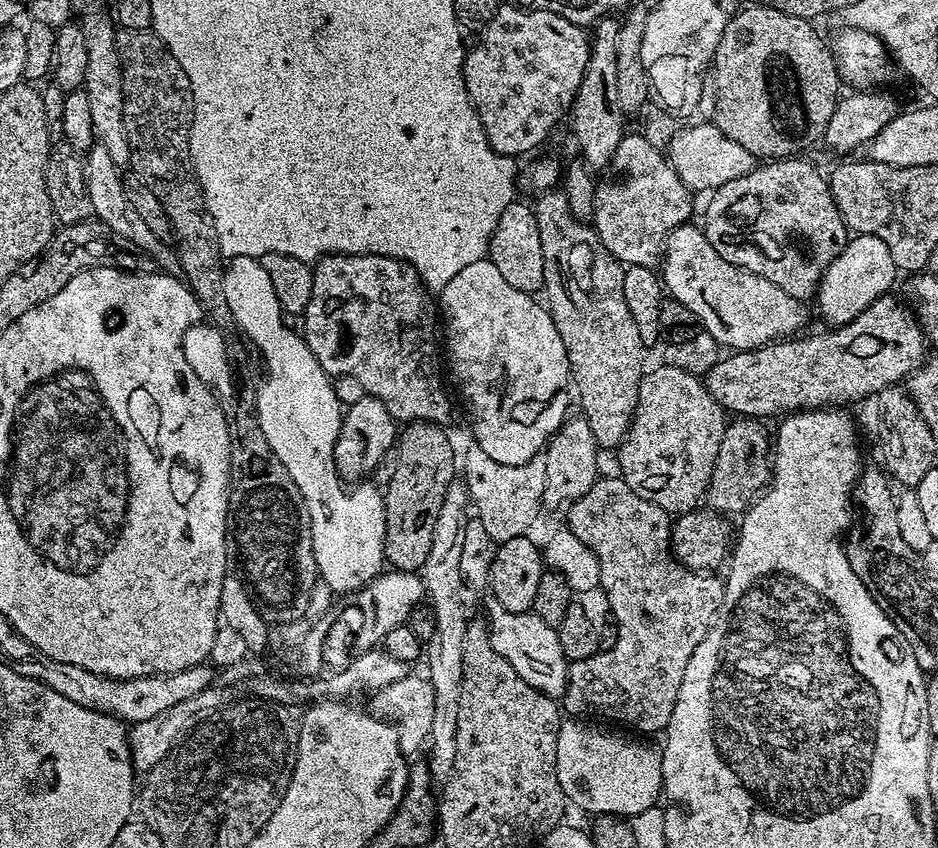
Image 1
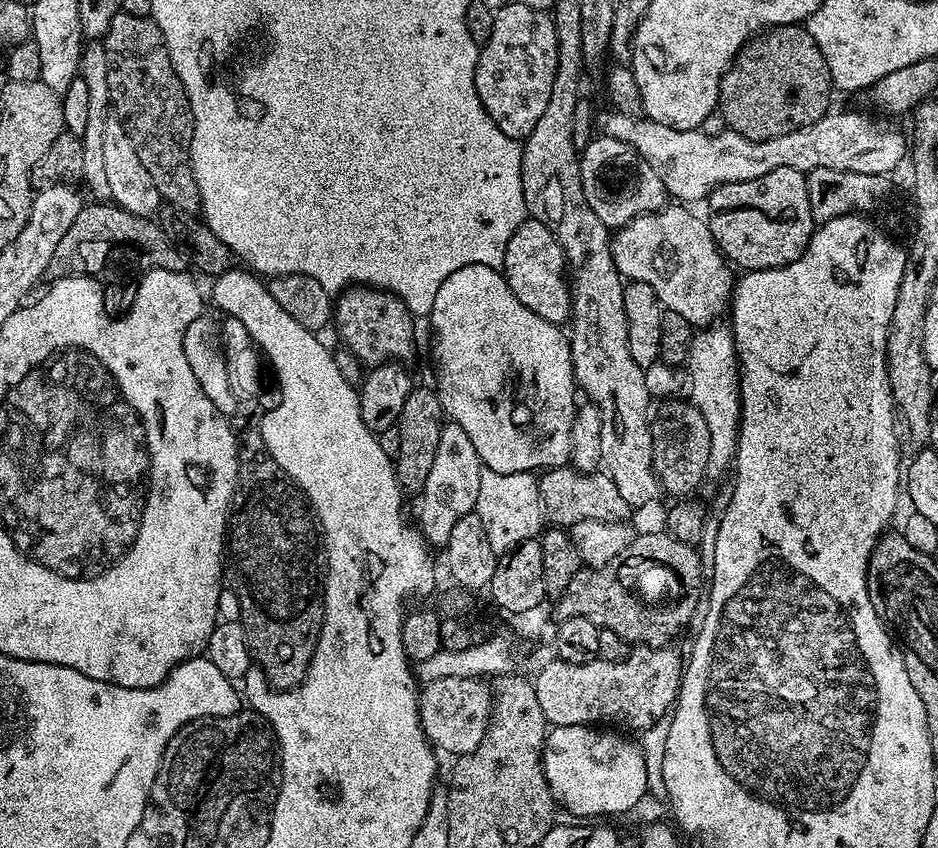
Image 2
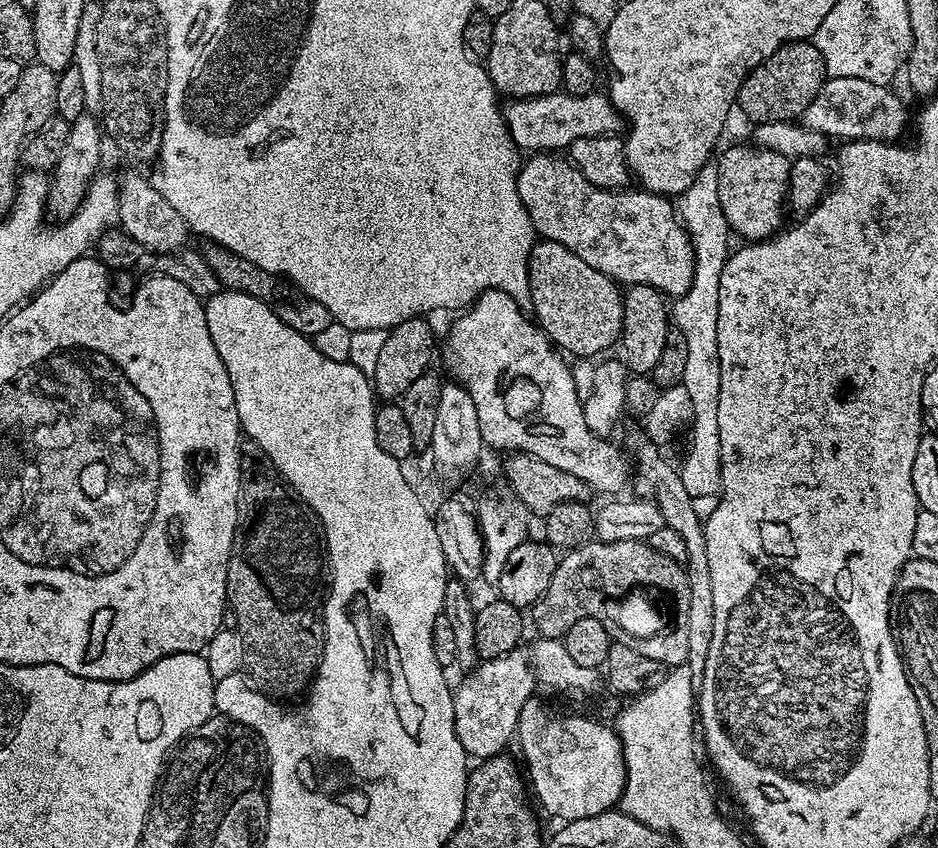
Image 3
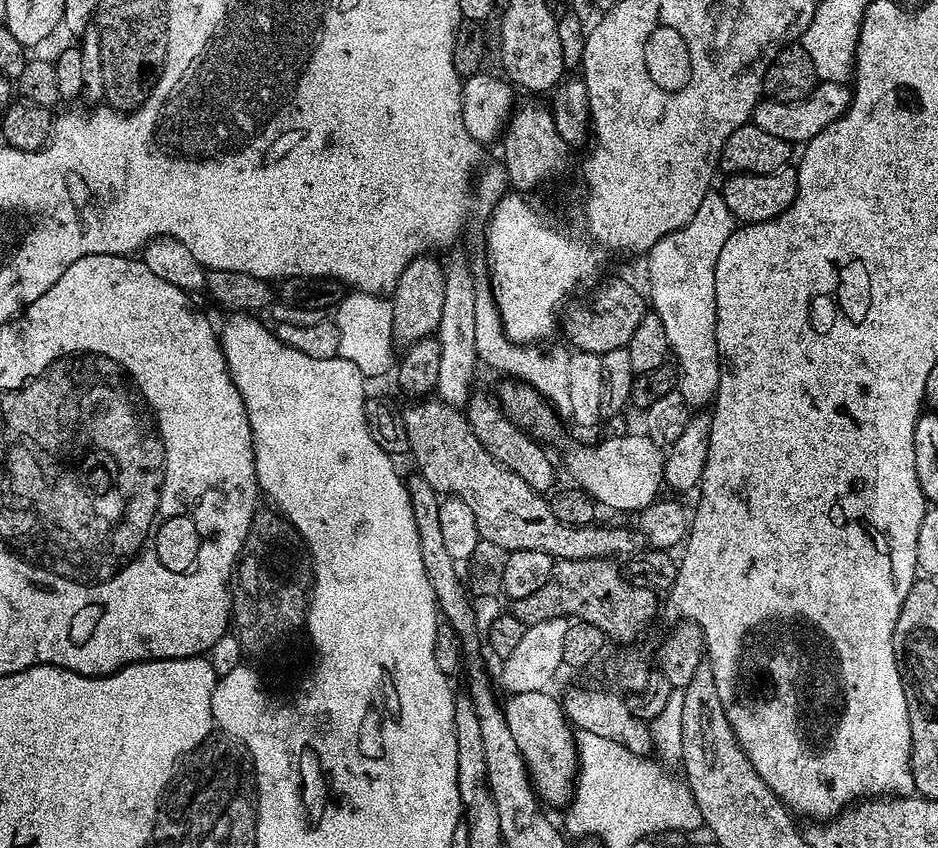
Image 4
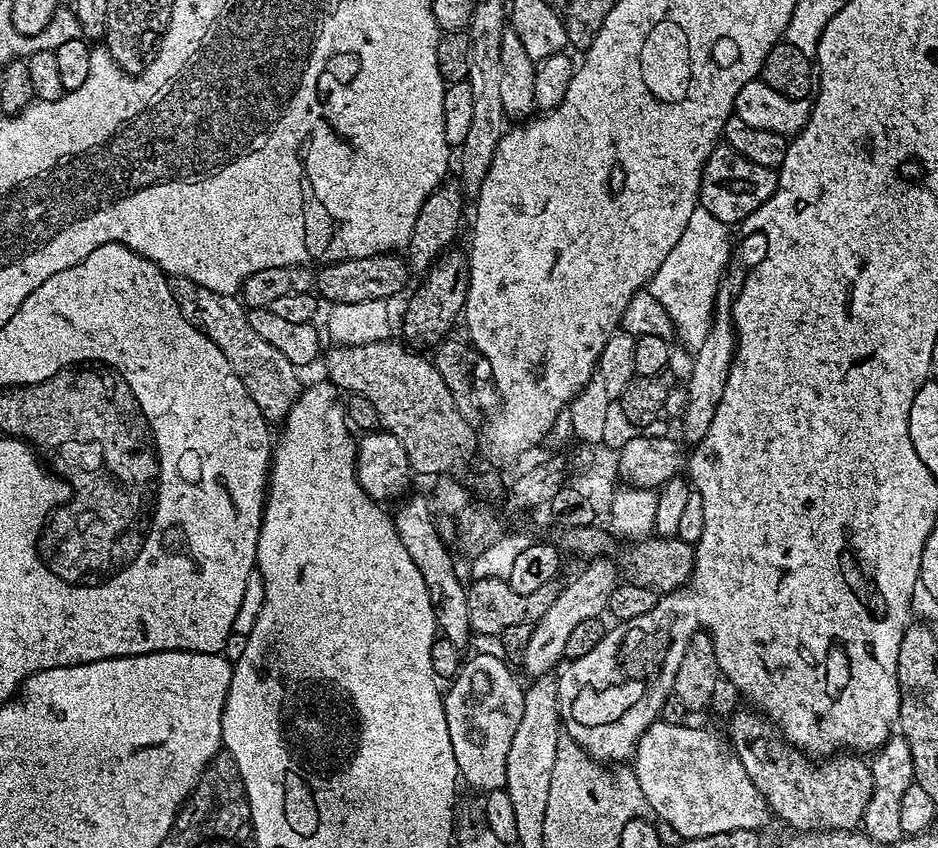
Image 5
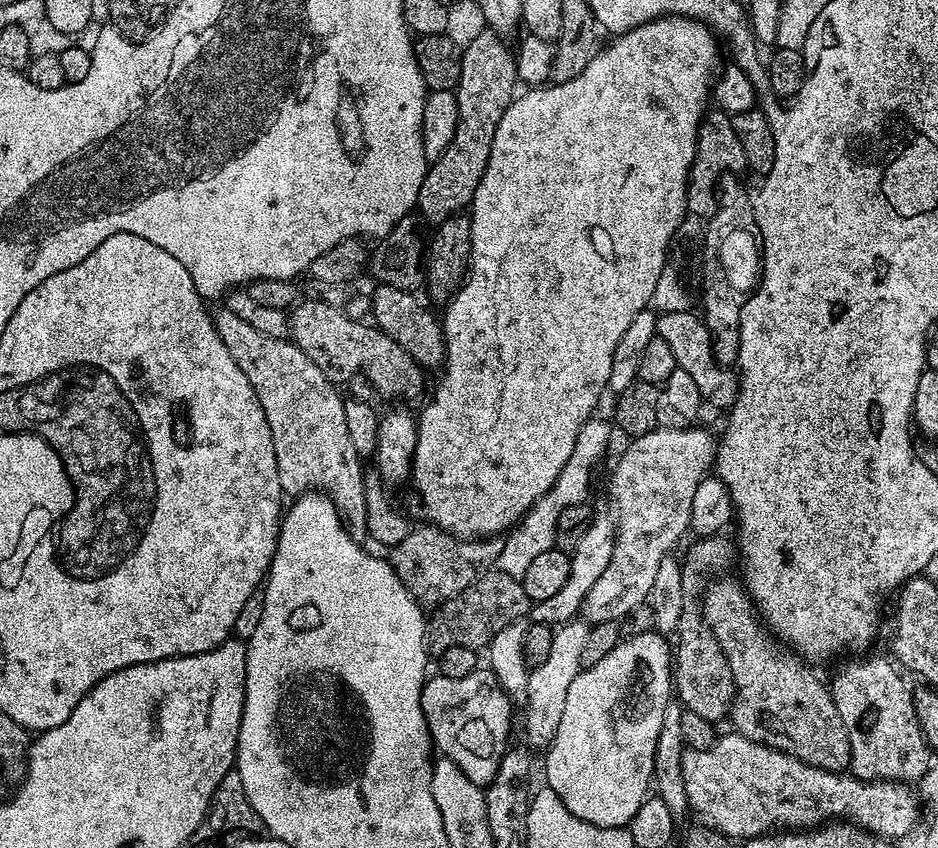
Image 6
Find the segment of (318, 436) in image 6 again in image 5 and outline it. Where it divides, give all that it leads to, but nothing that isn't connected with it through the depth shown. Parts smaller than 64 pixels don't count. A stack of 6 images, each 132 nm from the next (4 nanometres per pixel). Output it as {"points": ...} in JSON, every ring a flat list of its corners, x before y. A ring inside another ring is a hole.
{"points":[[185,276,175,277,171,281,171,286,184,317,207,334,210,342,214,342,214,346,218,346,222,354,226,354,226,362,234,366,234,374,242,378,242,386,246,386,258,410,262,410,262,414,269,422,283,421,291,411,292,404,302,393,299,376,301,373,298,368,250,326,245,305,236,296,223,296,217,292,211,292]]}

